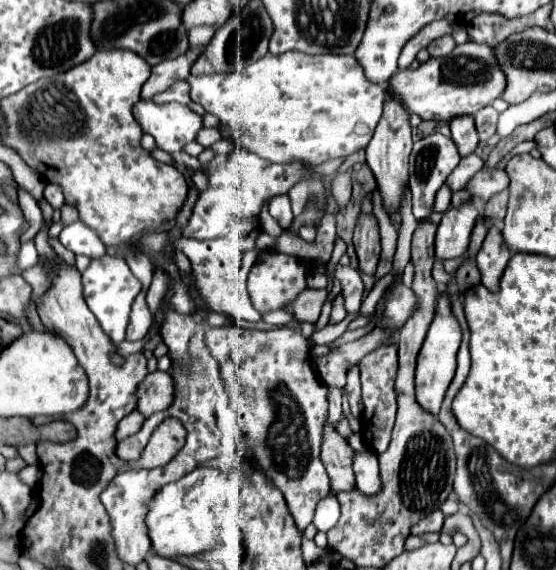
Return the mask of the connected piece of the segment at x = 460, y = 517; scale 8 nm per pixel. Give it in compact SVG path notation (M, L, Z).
M454 513L454 515L446 517L446 521L444 521L442 533L454 535L454 533L458 533L458 531L464 533L464 535L468 535L468 539L478 539L478 533L476 533L476 529L474 529L474 525L472 525L472 519L470 519L470 515L466 515L466 513Z

